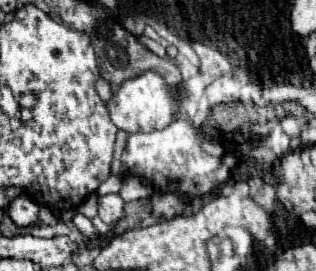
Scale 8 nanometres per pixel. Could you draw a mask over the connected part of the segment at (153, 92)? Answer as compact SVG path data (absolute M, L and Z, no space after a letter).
M146 71L140 77L128 79L118 87L118 93L114 89L114 95L110 99L110 103L106 105L110 111L110 119L112 123L126 131L126 133L138 133L138 131L156 131L156 129L164 129L168 123L172 123L172 119L178 113L178 91L174 87L170 87L160 75L156 75L154 71Z

